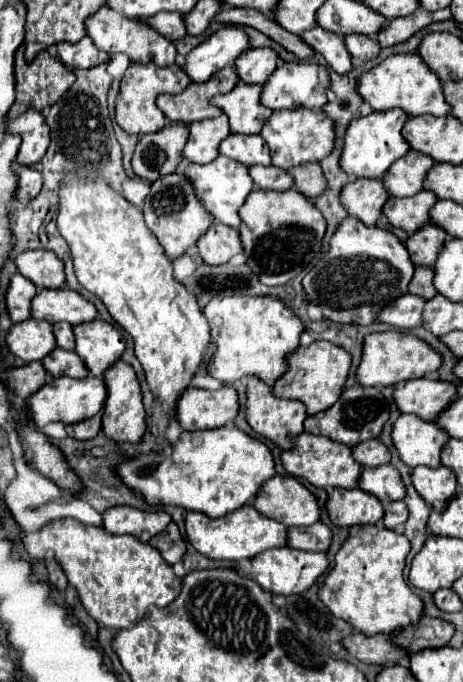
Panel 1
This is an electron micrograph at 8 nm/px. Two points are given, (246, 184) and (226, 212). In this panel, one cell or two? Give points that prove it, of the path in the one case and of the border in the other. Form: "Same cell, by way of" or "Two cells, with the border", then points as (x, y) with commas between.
Same cell, by way of (229, 209)

